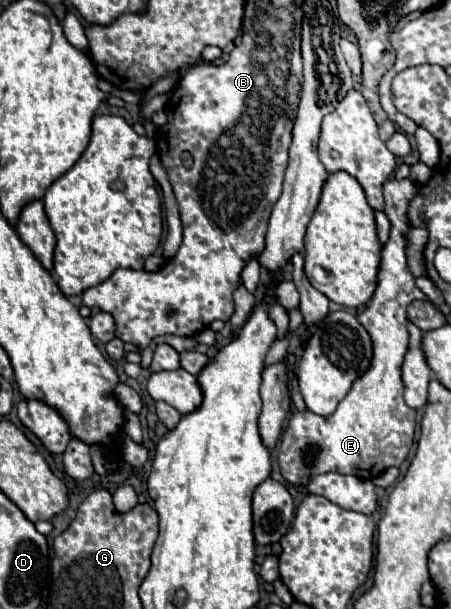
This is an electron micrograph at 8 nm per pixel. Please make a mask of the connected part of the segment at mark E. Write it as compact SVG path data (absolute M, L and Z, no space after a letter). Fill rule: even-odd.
M390 178L384 184L386 216L390 218L392 230L390 238L382 248L382 262L378 272L378 288L374 298L358 314L360 324L368 330L372 338L372 360L368 370L354 380L346 398L338 404L336 412L330 416L318 416L310 410L294 412L288 420L288 426L282 434L278 464L282 476L292 484L304 484L312 474L324 474L332 470L346 470L346 474L370 480L376 478L390 466L400 466L412 446L414 428L416 428L416 410L404 402L404 384L400 378L400 366L408 348L408 318L406 308L412 300L424 298L416 288L416 278L408 268L406 246L408 246L408 206L414 196L420 192L420 184L412 178L396 180ZM398 432L398 450L382 452L380 438Z

